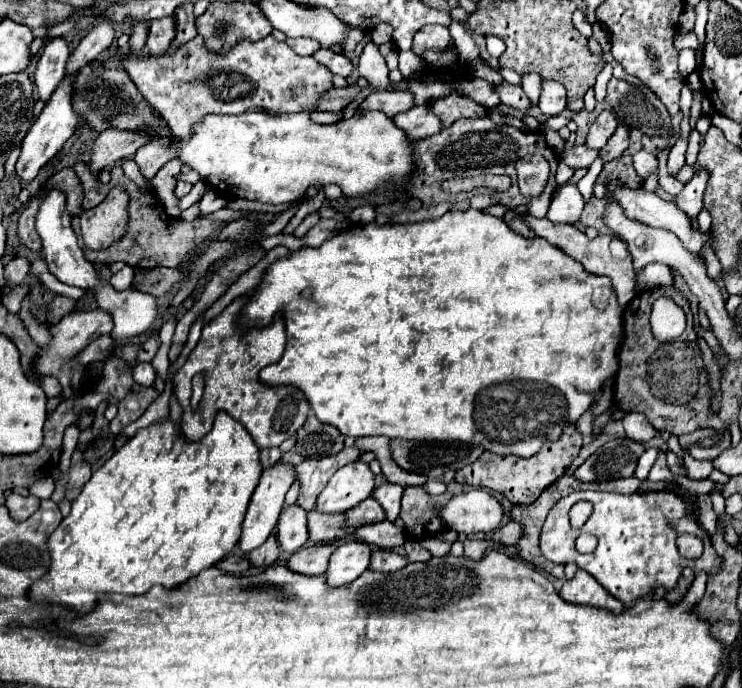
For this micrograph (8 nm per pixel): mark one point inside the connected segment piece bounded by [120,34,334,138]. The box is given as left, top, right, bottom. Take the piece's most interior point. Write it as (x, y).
(185, 86)

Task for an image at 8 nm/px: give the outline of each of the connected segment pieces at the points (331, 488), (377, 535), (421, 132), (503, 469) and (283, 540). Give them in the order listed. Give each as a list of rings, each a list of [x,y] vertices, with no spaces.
[[[354,462],[342,466],[320,492],[316,508],[320,512],[344,512],[362,500],[366,500],[374,490],[374,474],[366,462]]]
[[[384,520],[378,524],[364,526],[356,532],[356,536],[368,544],[374,544],[384,550],[394,550],[406,542],[406,534],[401,528],[394,526],[392,522]]]
[[[426,104],[424,106],[412,106],[412,110],[396,114],[392,120],[412,140],[420,140],[420,138],[438,134],[440,126],[442,126],[440,120],[430,112],[430,108]]]
[[[566,422],[560,440],[556,440],[556,442],[546,440],[534,456],[520,458],[514,454],[498,456],[492,452],[484,452],[474,464],[464,466],[462,470],[456,472],[456,482],[468,484],[474,488],[490,488],[490,490],[506,496],[512,504],[532,504],[546,486],[550,486],[554,480],[558,480],[566,472],[566,468],[572,464],[572,460],[580,454],[580,448],[582,448],[582,436],[580,436],[576,424]]]
[[[290,506],[280,514],[278,522],[278,544],[284,552],[296,552],[308,542],[306,530],[306,510],[300,506]]]

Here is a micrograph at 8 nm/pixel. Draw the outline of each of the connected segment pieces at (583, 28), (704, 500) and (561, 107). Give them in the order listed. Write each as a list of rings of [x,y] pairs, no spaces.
[[[575,10],[572,15],[572,22],[575,28],[586,38],[592,36],[592,25],[585,19],[585,14],[582,10]]]
[[[698,495],[697,505],[699,508],[698,521],[702,524],[704,530],[711,536],[716,530],[717,515],[713,510],[713,505],[709,495]]]
[[[542,80],[542,94],[538,100],[538,108],[546,116],[558,116],[566,110],[566,90],[560,86],[560,82],[554,80]]]

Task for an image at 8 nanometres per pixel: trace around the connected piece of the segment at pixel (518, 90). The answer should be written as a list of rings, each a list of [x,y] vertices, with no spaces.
[[[502,82],[502,86],[496,86],[496,92],[500,96],[500,100],[520,112],[526,112],[532,102],[528,100],[528,96],[524,94],[522,86],[514,86],[514,84],[508,84],[508,82]]]

